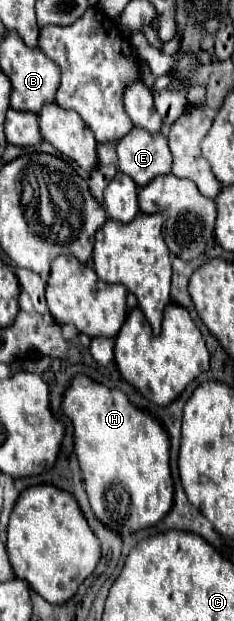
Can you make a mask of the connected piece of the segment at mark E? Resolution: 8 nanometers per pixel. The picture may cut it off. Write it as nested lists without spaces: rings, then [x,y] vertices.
[[[133,127],[123,139],[117,141],[119,169],[127,173],[139,187],[151,179],[171,171],[171,151],[163,133],[151,135],[145,129]]]

